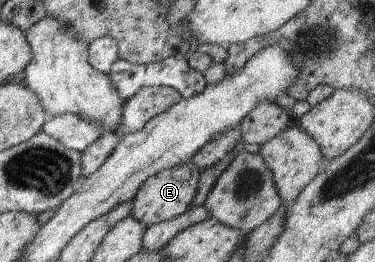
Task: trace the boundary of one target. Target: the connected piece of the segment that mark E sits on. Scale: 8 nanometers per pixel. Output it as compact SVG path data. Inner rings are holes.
M189 161L189 163L160 171L148 177L133 199L130 215L142 224L145 224L146 227L183 215L193 203L198 190L200 173L200 169L193 162Z

